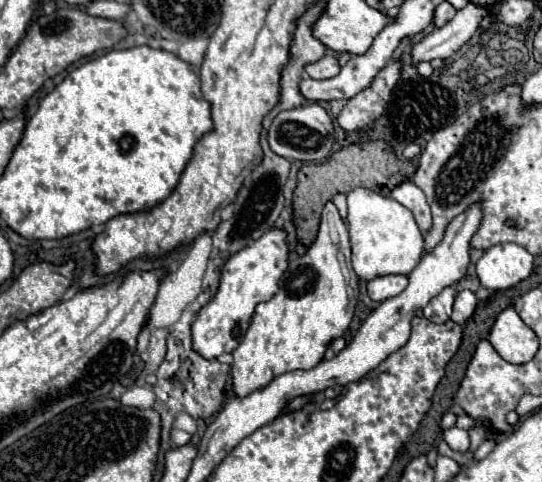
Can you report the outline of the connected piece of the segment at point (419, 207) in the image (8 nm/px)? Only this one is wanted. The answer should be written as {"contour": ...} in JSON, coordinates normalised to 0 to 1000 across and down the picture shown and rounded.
{"contour":[[[745,376],[742,384],[734,384],[723,396],[723,413],[731,413],[734,421],[742,421],[749,434],[760,438],[779,488],[786,488],[797,475],[797,442],[793,442],[793,425],[782,409],[782,400],[760,380],[760,376]]]}

